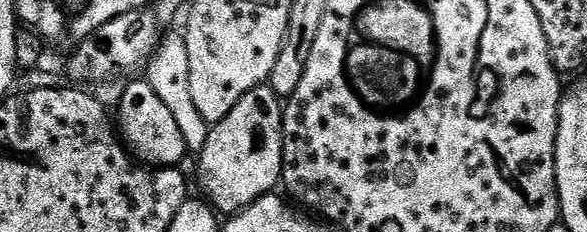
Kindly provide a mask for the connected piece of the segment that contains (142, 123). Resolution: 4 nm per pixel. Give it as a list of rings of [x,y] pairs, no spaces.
[[[148,80],[133,82],[122,92],[121,99],[117,102],[117,114],[115,110],[115,122],[124,145],[144,165],[150,168],[177,168],[182,165],[180,162],[187,155],[185,137],[171,108],[159,100],[159,92],[151,88]]]

